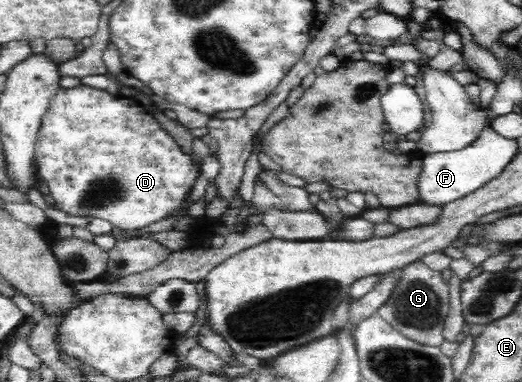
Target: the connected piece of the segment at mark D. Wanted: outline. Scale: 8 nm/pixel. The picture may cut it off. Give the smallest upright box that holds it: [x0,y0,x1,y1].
[35,85,197,230]

